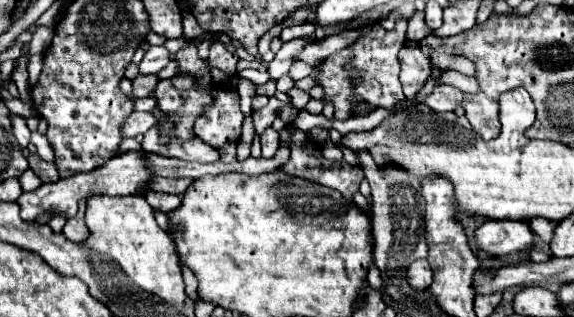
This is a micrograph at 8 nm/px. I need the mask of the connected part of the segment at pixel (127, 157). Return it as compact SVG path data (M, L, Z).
M144 151L121 153L121 155L115 155L115 159L109 159L109 163L105 163L103 167L97 167L95 171L87 175L73 175L71 179L59 179L57 183L45 183L31 193L23 193L17 199L21 207L21 219L29 223L29 221L35 221L43 213L63 215L65 219L71 219L77 213L77 203L83 199L89 199L95 195L125 197L125 195L135 195L135 193L145 191L145 185L151 179L151 173L143 165L143 153Z

